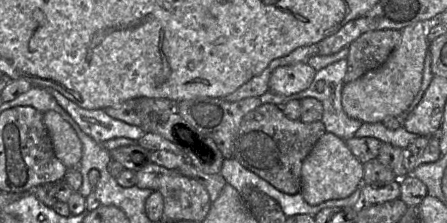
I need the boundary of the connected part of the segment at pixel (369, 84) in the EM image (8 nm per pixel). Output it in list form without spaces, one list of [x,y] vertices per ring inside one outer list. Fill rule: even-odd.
[[[417,22],[402,29],[398,45],[380,67],[343,84],[342,108],[350,118],[362,123],[378,123],[388,117],[399,116],[410,106],[422,84],[424,61],[430,44],[427,34],[431,23]]]

